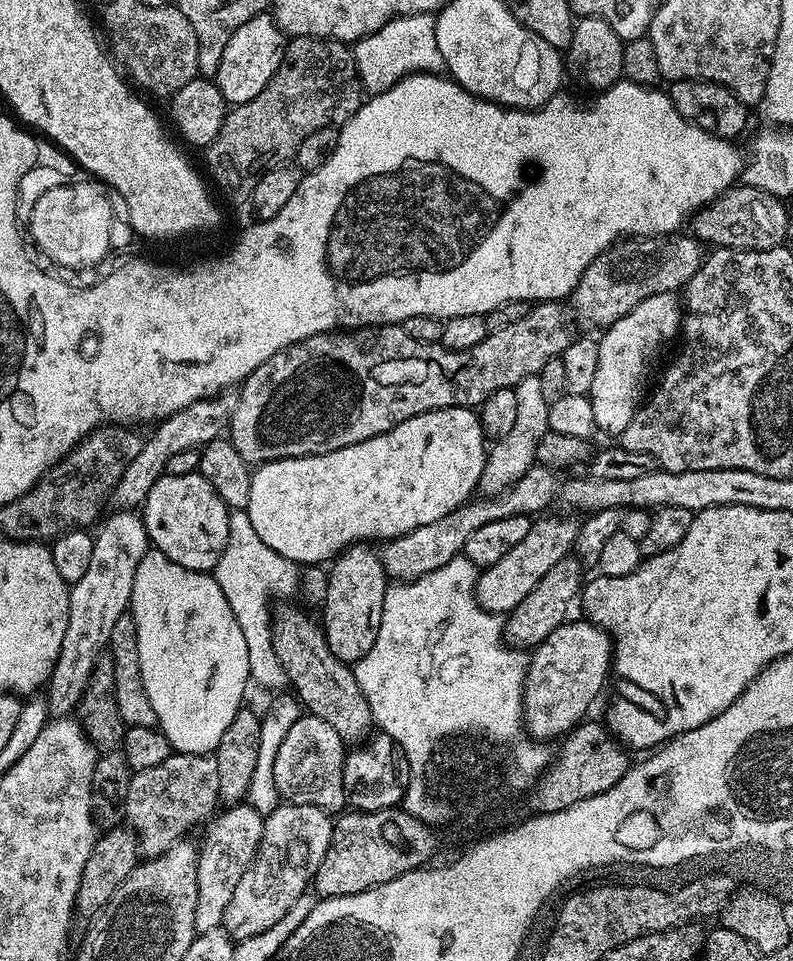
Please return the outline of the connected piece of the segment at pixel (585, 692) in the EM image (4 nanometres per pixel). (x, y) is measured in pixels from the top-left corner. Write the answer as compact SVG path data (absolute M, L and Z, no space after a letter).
M565 622L536 647L527 661L522 687L523 723L536 720L530 731L533 741L563 737L587 717L584 715L604 684L604 671L609 671L613 654L614 646L605 633L587 622Z

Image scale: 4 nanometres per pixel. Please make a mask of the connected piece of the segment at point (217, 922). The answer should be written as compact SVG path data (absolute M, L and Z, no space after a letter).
M232 806L227 811L225 816L217 815L207 825L204 845L201 843L198 848L196 870L199 873L200 897L195 919L198 933L214 932L223 925L226 906L230 906L230 898L234 898L234 886L242 882L242 874L246 874L252 864L264 829L264 816L251 806Z

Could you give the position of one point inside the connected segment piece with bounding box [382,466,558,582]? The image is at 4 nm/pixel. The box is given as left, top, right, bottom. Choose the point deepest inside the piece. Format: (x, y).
(412, 556)

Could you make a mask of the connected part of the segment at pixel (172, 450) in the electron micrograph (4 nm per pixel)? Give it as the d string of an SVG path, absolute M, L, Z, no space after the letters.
M221 394L210 400L199 400L186 410L159 421L156 424L159 435L155 440L152 440L152 443L148 444L148 447L144 448L144 452L135 459L135 463L123 471L122 478L116 483L115 490L112 491L111 505L115 505L114 508L118 510L132 510L139 507L153 488L154 482L165 473L165 464L174 454L201 449L212 440L217 439L223 433L220 432L223 428L225 431L232 414L233 403L231 395L228 397L228 394Z

